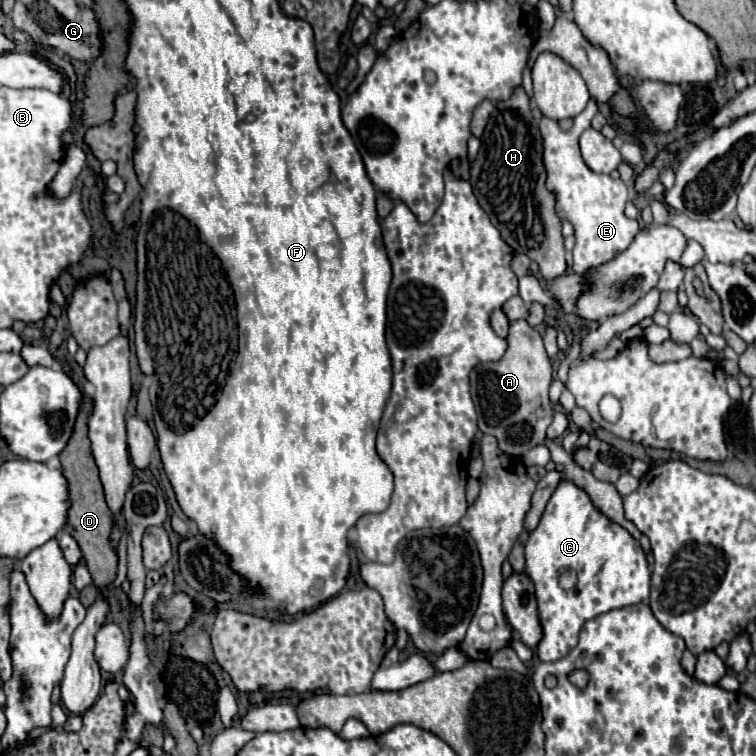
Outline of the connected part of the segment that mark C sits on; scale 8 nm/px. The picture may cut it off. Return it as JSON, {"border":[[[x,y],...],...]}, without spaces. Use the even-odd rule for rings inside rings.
{"border":[[[569,479],[559,481],[537,529],[529,533],[525,559],[525,571],[535,585],[539,619],[543,625],[543,639],[537,645],[541,661],[565,657],[577,645],[585,621],[617,607],[647,601],[649,595],[651,573],[641,545],[623,527],[597,511],[589,495]],[[561,569],[577,571],[579,577],[573,589],[563,589],[559,585]]]}

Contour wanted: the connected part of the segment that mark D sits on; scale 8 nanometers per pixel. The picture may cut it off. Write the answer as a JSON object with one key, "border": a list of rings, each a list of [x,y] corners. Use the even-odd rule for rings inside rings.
{"border":[[[83,397],[83,407],[79,407],[79,419],[75,419],[75,431],[67,443],[67,447],[59,453],[63,475],[67,475],[67,489],[71,491],[71,507],[67,511],[67,533],[71,533],[83,553],[83,559],[87,563],[87,569],[91,571],[93,583],[97,587],[109,585],[115,579],[117,573],[117,555],[113,547],[109,545],[109,533],[111,533],[111,511],[103,497],[103,487],[97,475],[97,465],[91,455],[91,445],[87,437],[87,417],[91,413],[91,401]]]}

